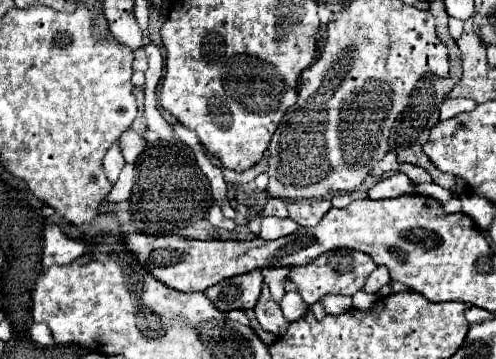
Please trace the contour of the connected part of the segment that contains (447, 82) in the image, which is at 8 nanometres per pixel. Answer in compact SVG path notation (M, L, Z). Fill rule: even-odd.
M438 23L438 37L440 37L440 41L442 41L442 43L448 47L448 51L450 51L450 77L448 77L448 79L442 79L442 83L440 83L440 79L438 79L436 91L434 91L430 79L424 79L424 81L420 81L420 83L416 85L416 89L412 91L410 107L406 109L406 117L404 117L404 115L398 117L396 123L394 123L394 127L392 127L392 131L390 131L390 149L396 153L396 159L398 159L400 163L414 163L414 165L418 165L418 167L424 167L424 169L432 175L432 179L434 179L436 185L440 185L440 187L444 187L444 189L452 189L452 187L456 185L456 177L438 171L438 169L434 167L434 163L432 163L432 161L424 155L424 151L422 151L424 143L428 141L430 129L438 123L438 105L442 103L442 99L452 91L452 87L454 87L454 85L458 83L458 79L462 77L460 49L458 49L456 41L448 35L446 27L442 29L442 25L446 25L446 23ZM440 29L442 29L442 31L440 31Z

